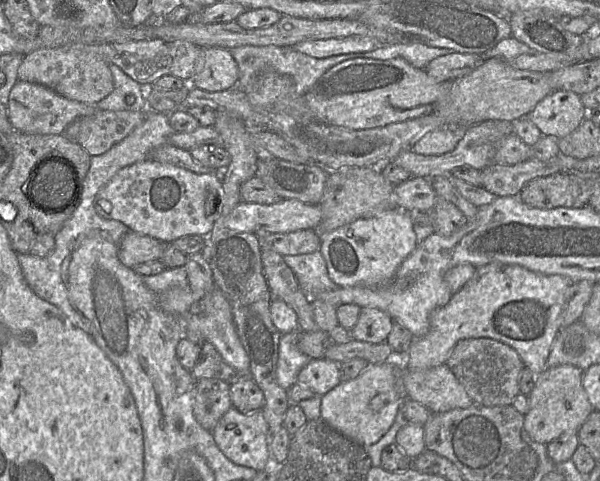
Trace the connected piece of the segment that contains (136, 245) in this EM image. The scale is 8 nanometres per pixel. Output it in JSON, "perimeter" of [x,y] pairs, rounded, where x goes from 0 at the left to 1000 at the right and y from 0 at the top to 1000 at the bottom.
{"perimeter":[[[213,480],[200,503],[197,536],[215,557],[247,543],[268,541],[272,507],[255,493]]]}

